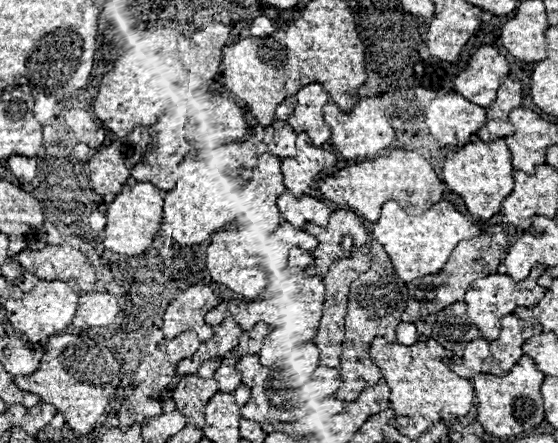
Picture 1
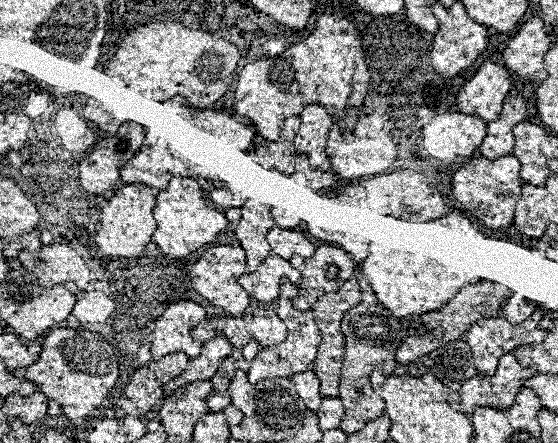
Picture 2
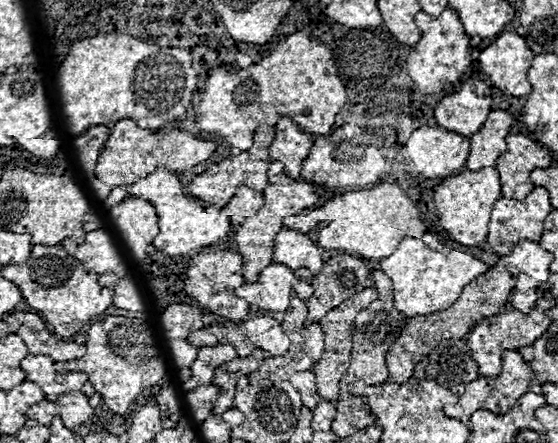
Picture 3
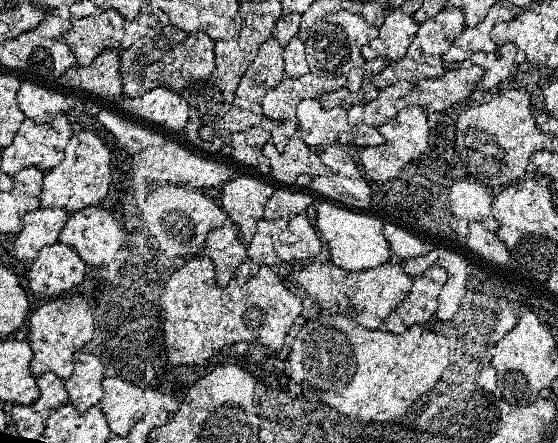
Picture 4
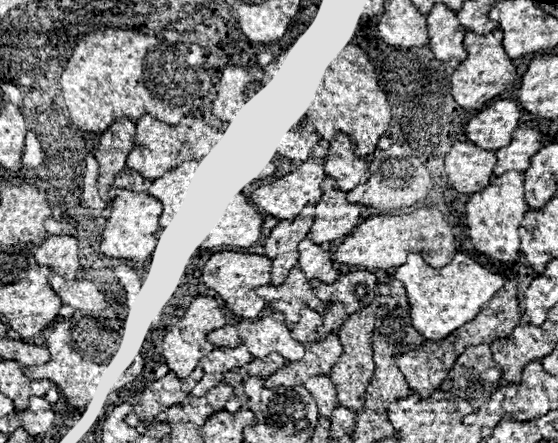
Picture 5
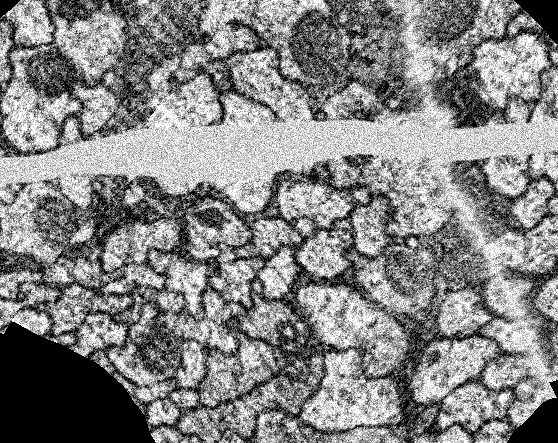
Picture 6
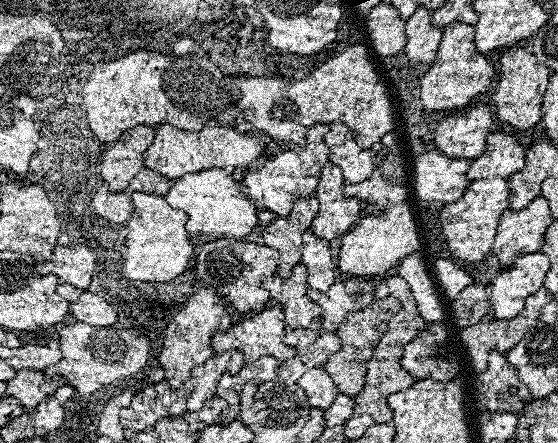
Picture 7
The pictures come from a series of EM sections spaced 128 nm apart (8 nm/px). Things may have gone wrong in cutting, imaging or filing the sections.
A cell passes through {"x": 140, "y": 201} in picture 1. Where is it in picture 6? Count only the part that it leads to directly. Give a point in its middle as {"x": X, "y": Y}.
{"x": 179, "y": 117}

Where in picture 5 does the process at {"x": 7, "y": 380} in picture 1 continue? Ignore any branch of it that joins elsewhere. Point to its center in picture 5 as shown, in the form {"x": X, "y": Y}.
{"x": 10, "y": 376}

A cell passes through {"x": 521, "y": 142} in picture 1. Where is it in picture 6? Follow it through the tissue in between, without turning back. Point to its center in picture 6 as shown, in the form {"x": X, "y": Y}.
{"x": 505, "y": 373}

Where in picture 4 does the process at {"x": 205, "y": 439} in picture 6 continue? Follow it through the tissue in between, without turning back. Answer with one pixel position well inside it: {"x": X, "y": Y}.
{"x": 259, "y": 19}

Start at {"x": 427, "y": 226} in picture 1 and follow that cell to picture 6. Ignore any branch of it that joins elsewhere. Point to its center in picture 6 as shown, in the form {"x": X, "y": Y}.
{"x": 345, "y": 401}

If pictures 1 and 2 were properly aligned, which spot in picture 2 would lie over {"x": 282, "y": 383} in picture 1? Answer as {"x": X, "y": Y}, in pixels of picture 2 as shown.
{"x": 273, "y": 400}

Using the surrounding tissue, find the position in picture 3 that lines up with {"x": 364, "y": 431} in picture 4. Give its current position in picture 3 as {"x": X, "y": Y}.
{"x": 96, "y": 32}

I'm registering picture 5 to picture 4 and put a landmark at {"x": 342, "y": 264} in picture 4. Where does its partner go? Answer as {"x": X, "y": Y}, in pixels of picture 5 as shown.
{"x": 187, "y": 161}

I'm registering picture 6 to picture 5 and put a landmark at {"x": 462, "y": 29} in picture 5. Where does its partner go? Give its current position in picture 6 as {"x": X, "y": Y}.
{"x": 547, "y": 205}

